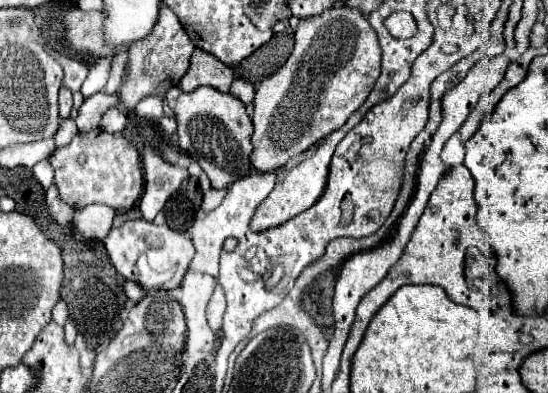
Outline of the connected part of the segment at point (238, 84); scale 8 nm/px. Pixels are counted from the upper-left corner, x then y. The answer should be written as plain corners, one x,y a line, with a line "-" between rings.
237,77
237,79
233,81
231,93
233,93
241,103
245,103
245,105
249,105
249,103
253,101
253,97
255,97
253,83
249,83
247,79
241,79
241,77

